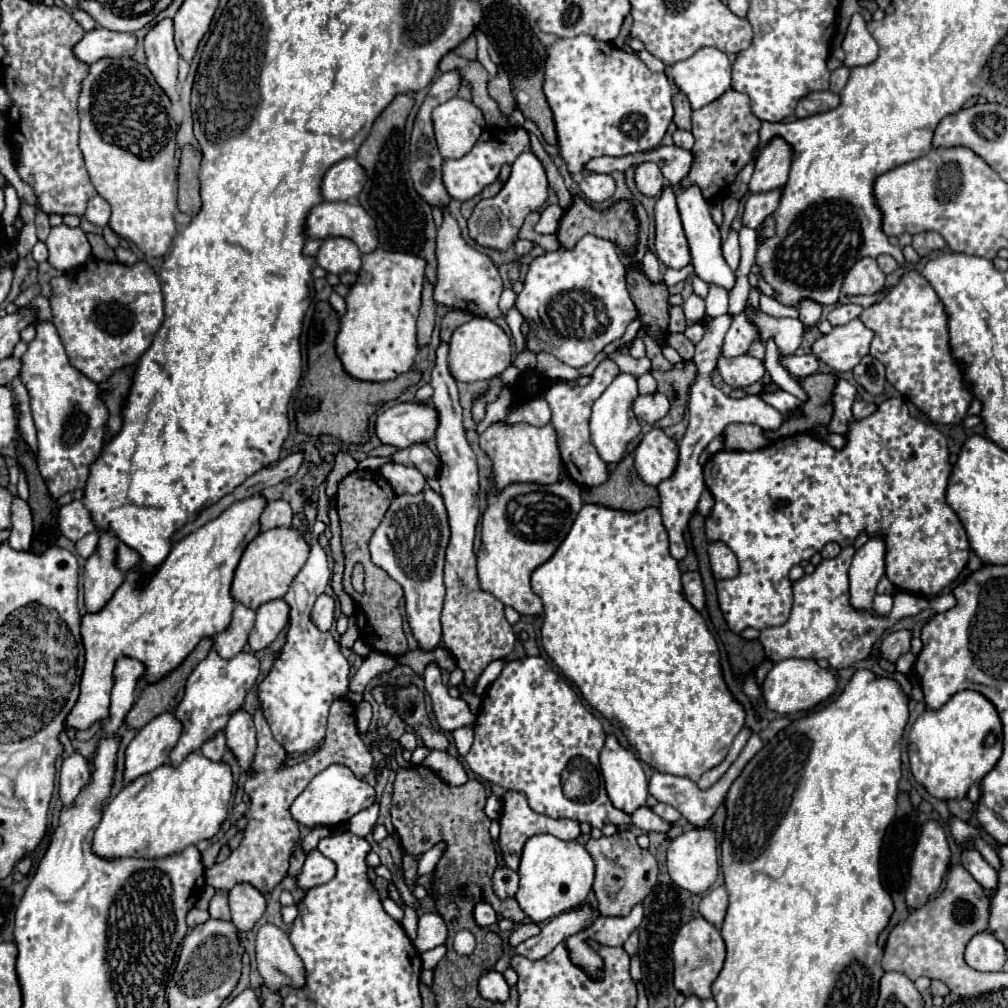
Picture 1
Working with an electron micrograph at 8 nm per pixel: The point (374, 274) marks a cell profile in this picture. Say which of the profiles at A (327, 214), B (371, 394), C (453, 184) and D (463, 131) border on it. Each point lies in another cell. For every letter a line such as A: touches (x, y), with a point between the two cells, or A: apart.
A: touches (371, 252)
B: touches (364, 380)
C: apart
D: apart

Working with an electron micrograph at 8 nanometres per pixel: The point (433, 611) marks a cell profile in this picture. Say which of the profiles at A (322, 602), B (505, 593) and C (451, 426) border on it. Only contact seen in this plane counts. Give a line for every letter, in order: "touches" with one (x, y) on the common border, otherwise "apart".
A: apart
B: apart
C: touches (444, 563)

